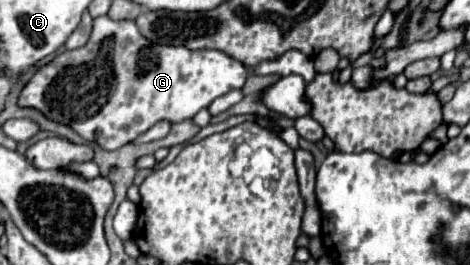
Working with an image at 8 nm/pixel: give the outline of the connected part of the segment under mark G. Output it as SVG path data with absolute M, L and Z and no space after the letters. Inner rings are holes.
M98 16L86 46L66 50L42 66L20 90L18 106L34 108L46 118L70 126L102 150L134 142L160 120L190 120L198 110L246 82L242 62L220 50L188 50L142 38L134 20Z

